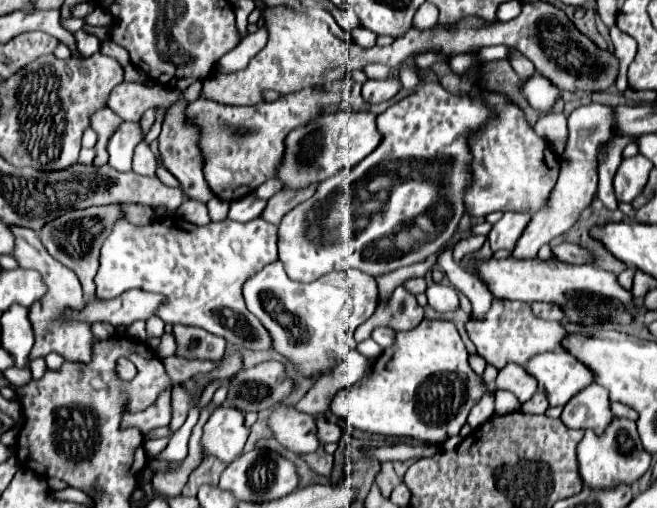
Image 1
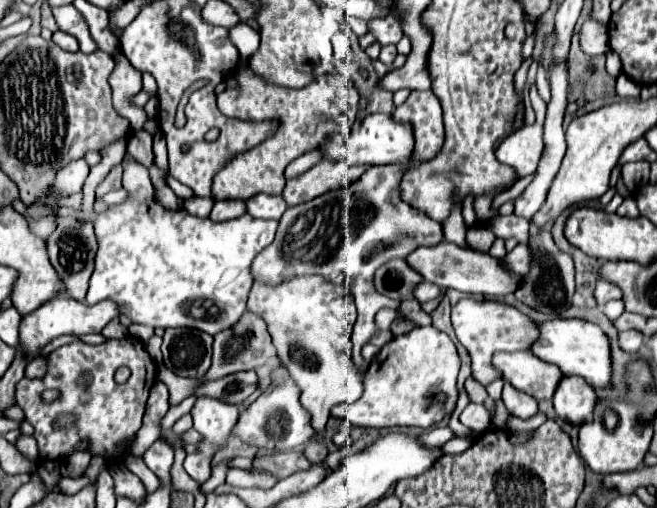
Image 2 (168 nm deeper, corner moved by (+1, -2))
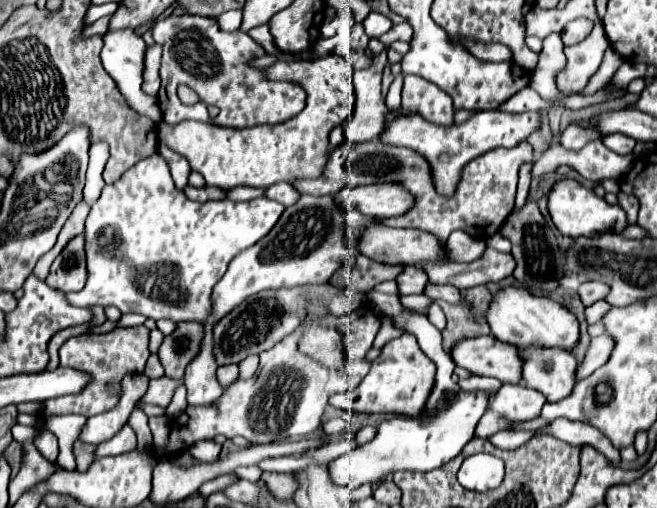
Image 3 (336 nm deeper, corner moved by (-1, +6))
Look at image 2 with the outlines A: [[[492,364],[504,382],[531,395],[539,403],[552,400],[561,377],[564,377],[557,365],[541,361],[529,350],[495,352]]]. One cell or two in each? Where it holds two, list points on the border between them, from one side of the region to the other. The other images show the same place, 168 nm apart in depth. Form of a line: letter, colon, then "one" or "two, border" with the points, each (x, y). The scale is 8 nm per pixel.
A: one

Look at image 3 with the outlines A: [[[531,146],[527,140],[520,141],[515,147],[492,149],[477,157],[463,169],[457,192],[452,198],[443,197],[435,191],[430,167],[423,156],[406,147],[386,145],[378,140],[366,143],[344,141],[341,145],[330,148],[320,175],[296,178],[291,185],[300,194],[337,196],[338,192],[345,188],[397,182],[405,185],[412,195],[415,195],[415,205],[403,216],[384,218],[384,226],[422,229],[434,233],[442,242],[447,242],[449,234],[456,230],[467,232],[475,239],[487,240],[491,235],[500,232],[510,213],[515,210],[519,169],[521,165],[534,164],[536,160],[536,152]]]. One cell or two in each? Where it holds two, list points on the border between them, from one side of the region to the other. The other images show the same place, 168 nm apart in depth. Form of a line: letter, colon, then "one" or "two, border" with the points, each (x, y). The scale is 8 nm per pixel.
A: one

